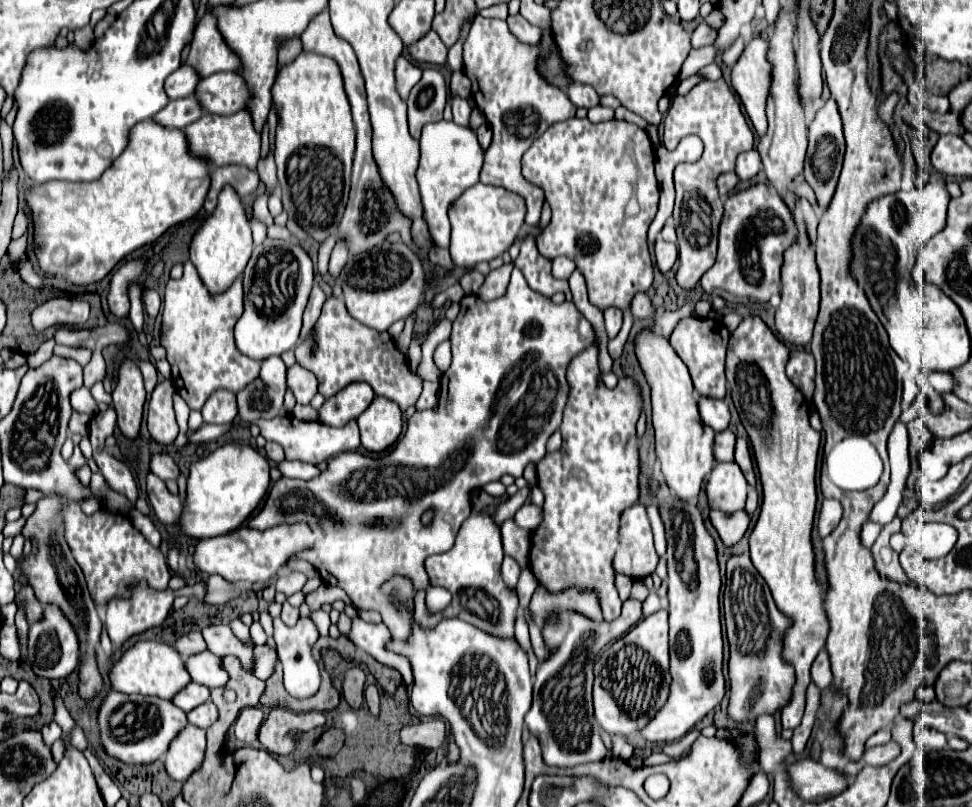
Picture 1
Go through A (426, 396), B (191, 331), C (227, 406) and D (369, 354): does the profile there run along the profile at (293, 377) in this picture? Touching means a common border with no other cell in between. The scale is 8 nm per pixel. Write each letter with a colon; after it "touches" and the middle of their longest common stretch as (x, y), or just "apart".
A: apart
B: apart
C: apart
D: touches (311, 372)

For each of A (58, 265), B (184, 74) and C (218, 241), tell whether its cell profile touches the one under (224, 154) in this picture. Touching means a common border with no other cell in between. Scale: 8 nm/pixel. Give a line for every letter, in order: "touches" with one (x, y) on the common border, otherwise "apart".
A: touches (192, 153)
B: apart
C: apart

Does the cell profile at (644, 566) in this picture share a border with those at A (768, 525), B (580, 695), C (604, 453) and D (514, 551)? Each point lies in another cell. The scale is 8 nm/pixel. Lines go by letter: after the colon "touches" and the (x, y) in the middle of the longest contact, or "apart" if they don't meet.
A: apart
B: apart
C: touches (618, 536)
D: apart

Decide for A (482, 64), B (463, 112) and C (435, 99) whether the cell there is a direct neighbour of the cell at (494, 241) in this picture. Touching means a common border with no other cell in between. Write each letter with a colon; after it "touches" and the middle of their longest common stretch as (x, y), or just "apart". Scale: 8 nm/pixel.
A: touches (509, 191)
B: apart
C: apart

